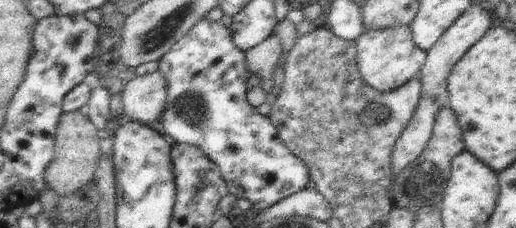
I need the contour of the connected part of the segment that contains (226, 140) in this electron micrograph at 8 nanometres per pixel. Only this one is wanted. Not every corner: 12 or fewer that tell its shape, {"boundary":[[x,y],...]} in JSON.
{"boundary":[[203,18],[160,61],[160,121],[261,211],[309,168],[246,100],[246,54]]}

